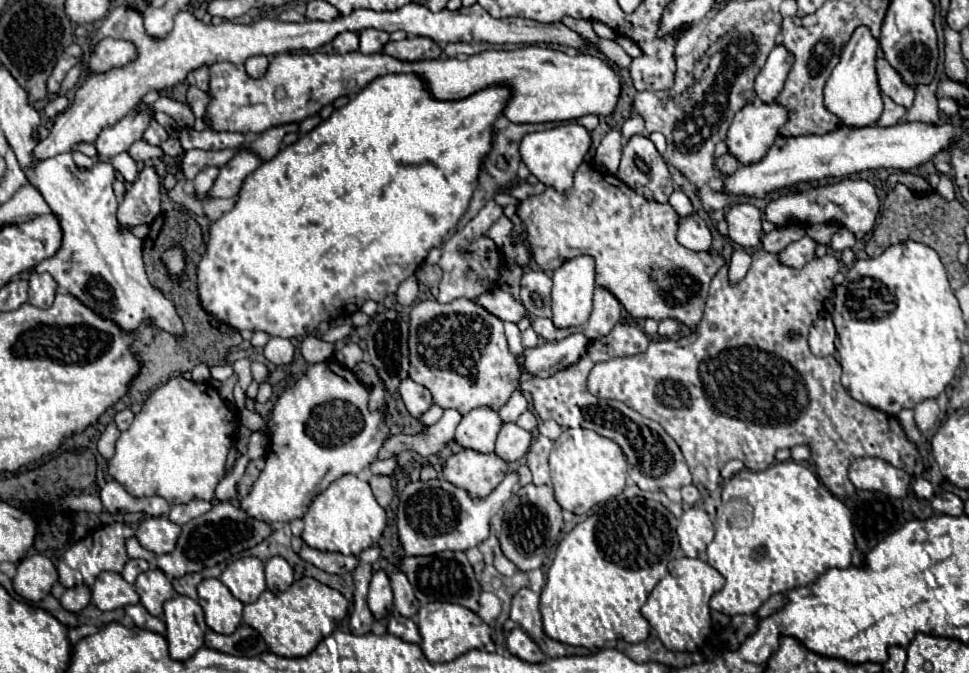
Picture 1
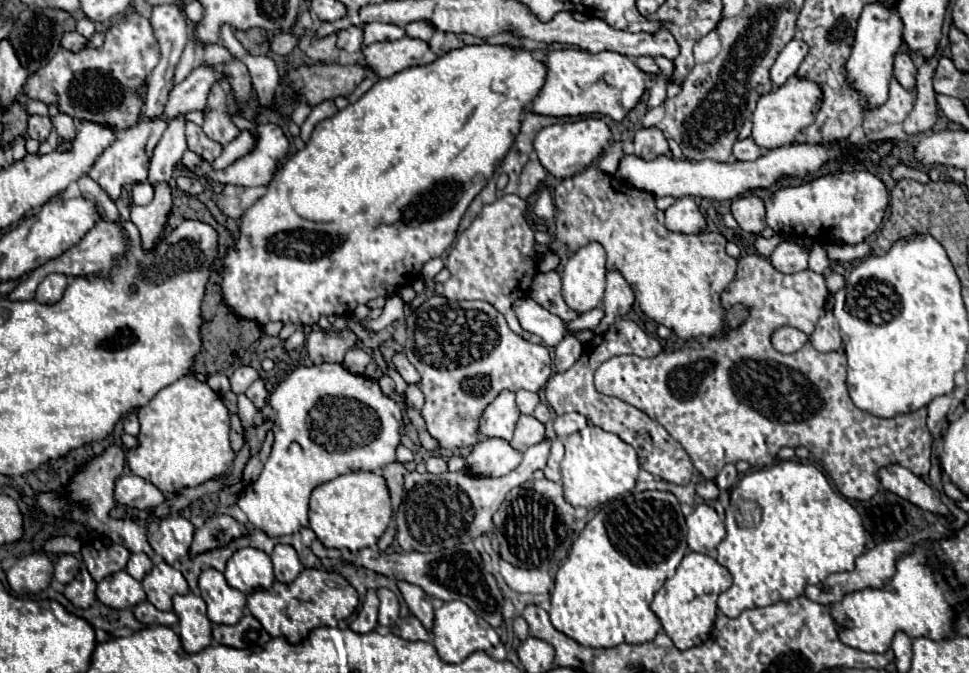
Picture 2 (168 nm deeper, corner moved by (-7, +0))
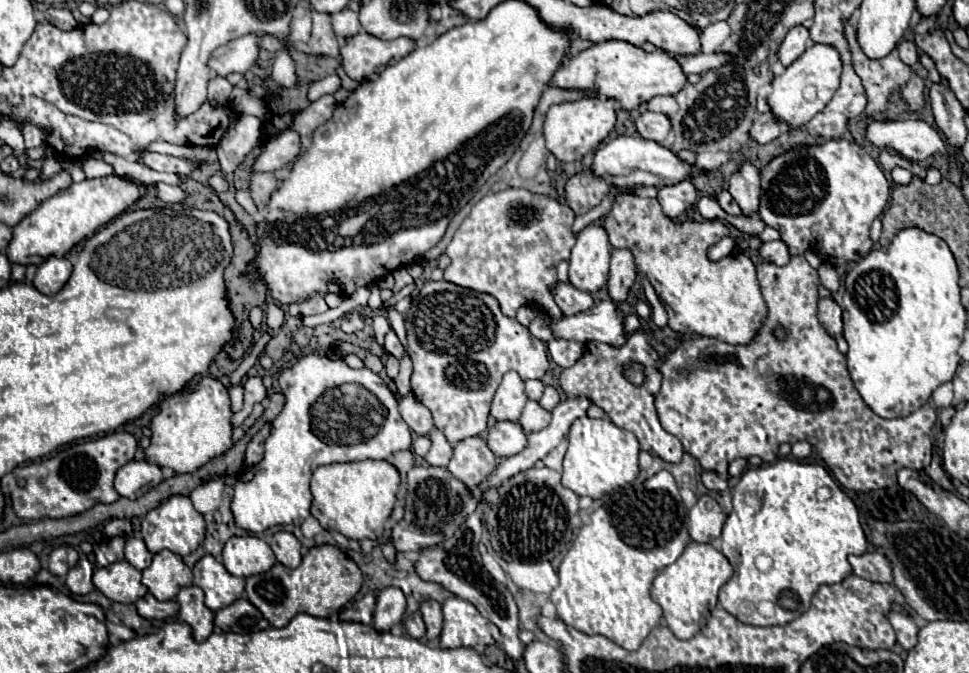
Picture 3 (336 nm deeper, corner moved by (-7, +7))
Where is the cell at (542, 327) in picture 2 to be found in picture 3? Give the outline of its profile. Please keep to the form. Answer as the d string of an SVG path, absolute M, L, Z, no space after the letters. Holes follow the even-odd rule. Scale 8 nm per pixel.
M602 300L594 308L580 312L578 316L564 316L558 322L552 322L546 314L542 314L536 306L532 310L542 316L556 338L576 340L576 342L604 342L614 348L620 348L628 340L628 332L624 328L624 314L612 300Z

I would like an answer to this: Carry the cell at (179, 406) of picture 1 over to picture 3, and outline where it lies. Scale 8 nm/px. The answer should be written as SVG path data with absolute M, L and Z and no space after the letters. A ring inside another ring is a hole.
M204 376L200 384L188 392L164 396L160 412L152 420L152 442L146 448L146 460L170 466L176 474L194 472L212 456L220 456L232 446L230 398L224 384Z

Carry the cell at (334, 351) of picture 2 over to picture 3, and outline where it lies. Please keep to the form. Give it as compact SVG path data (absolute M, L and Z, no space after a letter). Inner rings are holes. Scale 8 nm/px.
M348 312L344 318L342 318L342 322L340 322L340 328L346 332L346 334L354 334L354 332L358 332L358 330L362 330L364 328L364 316L360 314L360 312Z

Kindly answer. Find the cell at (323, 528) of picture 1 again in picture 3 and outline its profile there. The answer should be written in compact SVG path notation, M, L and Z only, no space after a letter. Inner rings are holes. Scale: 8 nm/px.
M360 460L344 464L320 466L312 474L312 516L324 526L334 526L352 540L378 540L384 532L384 522L392 514L396 490L400 488L398 470L386 460Z

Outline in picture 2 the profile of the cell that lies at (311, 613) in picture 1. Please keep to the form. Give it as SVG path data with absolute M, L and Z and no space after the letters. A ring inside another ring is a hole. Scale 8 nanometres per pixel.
M304 569L294 583L286 585L274 581L270 589L248 595L248 609L262 623L262 627L272 637L284 637L292 645L302 643L310 631L318 627L336 627L340 621L352 615L356 605L358 593L344 577L318 569Z

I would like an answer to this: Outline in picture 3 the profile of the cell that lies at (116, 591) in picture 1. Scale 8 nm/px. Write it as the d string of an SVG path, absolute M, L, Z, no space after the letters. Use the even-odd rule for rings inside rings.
M126 560L94 570L94 586L110 600L122 604L132 604L148 592L148 588L142 584L140 570Z

